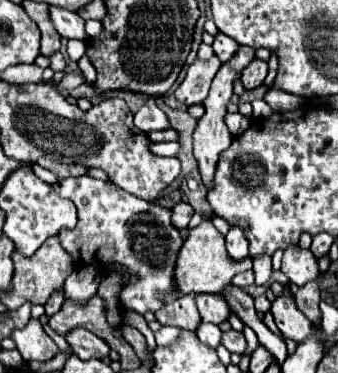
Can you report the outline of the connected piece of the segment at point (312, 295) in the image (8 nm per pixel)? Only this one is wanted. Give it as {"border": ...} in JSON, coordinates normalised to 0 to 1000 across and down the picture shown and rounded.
{"border":[[[914,756],[914,761],[891,767],[873,783],[873,815],[879,815],[879,826],[902,847],[914,847],[920,863],[938,863],[950,853],[944,810],[950,810],[950,777],[944,777],[944,761],[938,756]]]}

